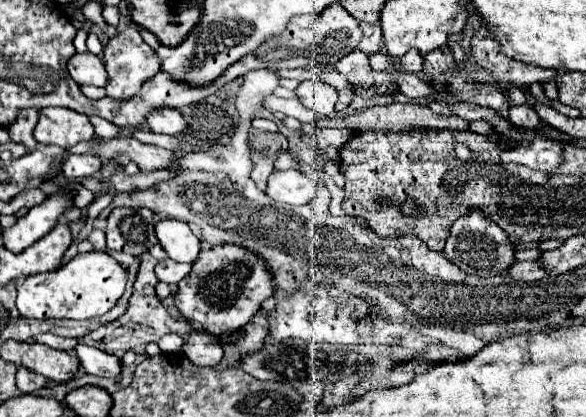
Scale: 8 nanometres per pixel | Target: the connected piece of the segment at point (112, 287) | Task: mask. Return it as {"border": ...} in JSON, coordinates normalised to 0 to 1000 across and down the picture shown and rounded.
{"border":[[[135,604],[118,633],[104,638],[94,652],[46,662],[43,676],[29,691],[29,739],[43,763],[118,763],[118,767],[148,767],[169,763],[196,734],[210,710],[217,681],[217,643],[210,643],[183,604]]]}

